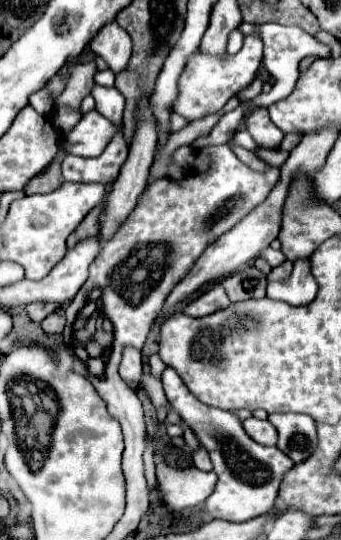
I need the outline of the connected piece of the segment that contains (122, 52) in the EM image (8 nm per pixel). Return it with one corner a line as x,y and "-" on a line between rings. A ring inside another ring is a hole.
117,23
105,25
91,41
91,49
95,55
105,59
109,69
117,75
127,69
129,57
131,57
131,37
121,29

